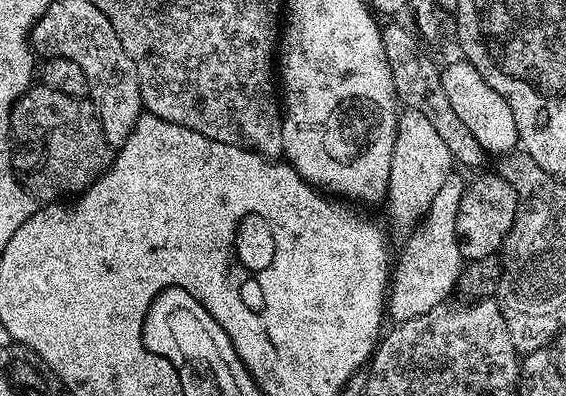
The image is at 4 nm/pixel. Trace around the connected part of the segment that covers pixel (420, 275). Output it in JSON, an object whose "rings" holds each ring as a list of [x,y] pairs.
{"rings":[[[452,171],[439,191],[421,223],[403,242],[402,253],[392,273],[390,290],[387,298],[387,314],[395,324],[408,322],[424,315],[425,312],[443,304],[450,293],[457,288],[459,275],[464,264],[459,251],[459,241],[456,235],[456,214],[460,199],[466,186],[458,171]]]}

